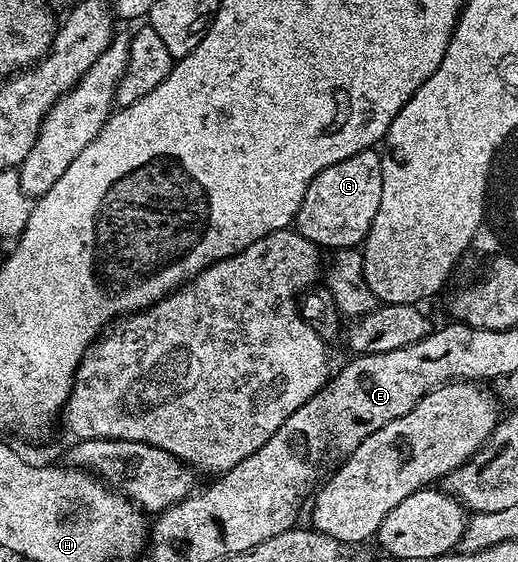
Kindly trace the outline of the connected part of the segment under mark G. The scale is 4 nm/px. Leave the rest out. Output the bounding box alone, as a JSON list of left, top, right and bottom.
[294,148,382,251]

